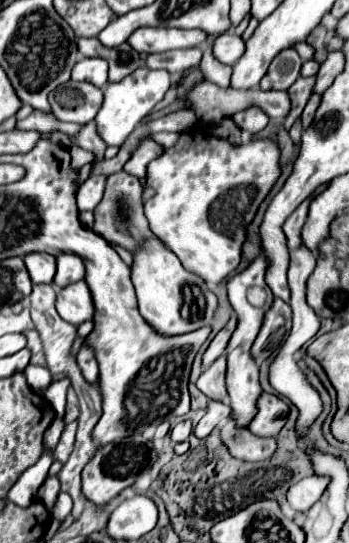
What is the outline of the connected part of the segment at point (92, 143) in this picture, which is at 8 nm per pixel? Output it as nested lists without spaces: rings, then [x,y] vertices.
[[[87,122],[85,126],[83,126],[83,130],[77,134],[77,138],[71,138],[73,140],[73,144],[75,146],[81,146],[81,148],[85,148],[85,150],[91,150],[93,154],[95,154],[95,158],[93,158],[93,168],[105,158],[105,150],[107,150],[107,146],[103,144],[103,140],[99,138],[99,134],[97,134],[97,130],[95,130],[95,122]]]

